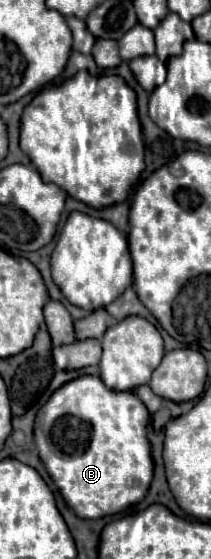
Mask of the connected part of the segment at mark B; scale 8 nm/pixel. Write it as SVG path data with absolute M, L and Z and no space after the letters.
M84 375L64 383L52 399L38 411L34 441L42 463L54 485L60 489L68 507L82 519L100 519L124 511L144 499L154 475L154 463L148 441L148 409L132 391L112 391L100 377Z

